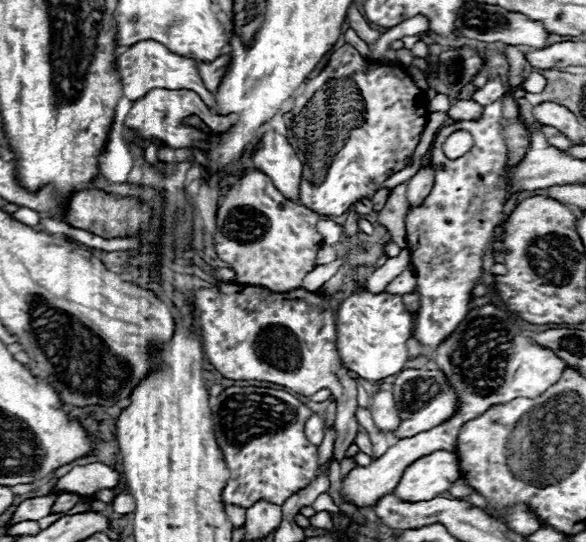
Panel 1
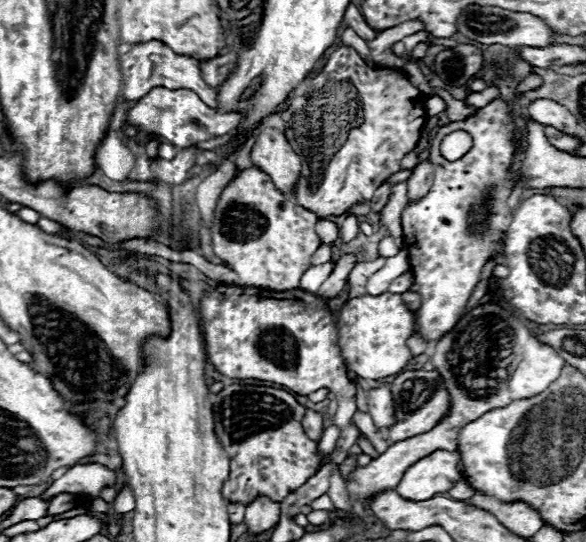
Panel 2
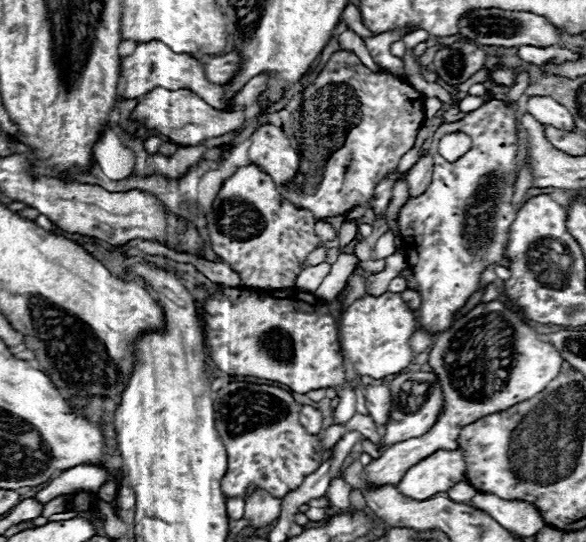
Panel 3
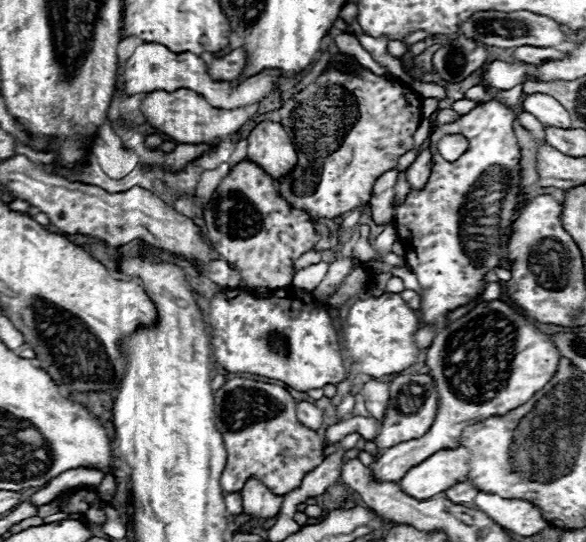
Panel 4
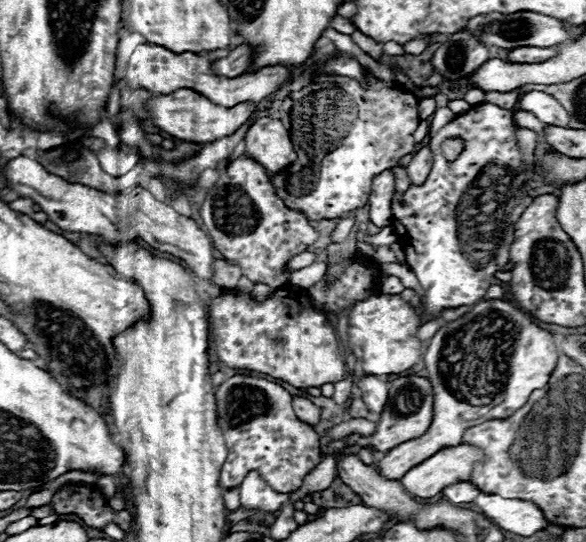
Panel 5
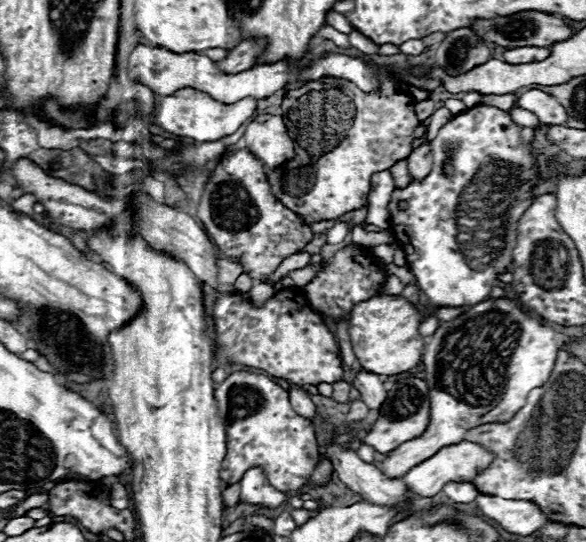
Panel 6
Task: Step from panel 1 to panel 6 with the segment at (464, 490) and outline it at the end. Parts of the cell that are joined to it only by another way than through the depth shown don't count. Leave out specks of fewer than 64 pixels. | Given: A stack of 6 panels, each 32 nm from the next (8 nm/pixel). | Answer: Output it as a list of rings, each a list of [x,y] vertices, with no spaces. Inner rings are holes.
[[[448,482],[444,486],[444,492],[456,504],[468,504],[468,502],[472,502],[478,496],[476,488],[464,488],[464,484],[458,484],[458,482]]]

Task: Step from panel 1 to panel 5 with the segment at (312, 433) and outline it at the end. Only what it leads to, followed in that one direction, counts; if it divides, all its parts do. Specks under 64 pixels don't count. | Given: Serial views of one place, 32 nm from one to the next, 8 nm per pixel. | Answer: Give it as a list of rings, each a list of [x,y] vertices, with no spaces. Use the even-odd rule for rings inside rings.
[[[292,396],[292,406],[294,406],[294,412],[298,414],[298,418],[302,418],[304,422],[316,426],[318,420],[320,420],[320,408],[314,406],[308,398],[304,396]]]

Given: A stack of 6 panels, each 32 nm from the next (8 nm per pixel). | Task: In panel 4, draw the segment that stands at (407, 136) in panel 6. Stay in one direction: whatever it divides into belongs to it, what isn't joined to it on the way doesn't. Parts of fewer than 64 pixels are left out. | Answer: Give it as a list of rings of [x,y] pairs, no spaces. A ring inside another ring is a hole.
[[[360,68],[358,76],[352,74],[342,74],[336,70],[326,70],[322,72],[316,82],[320,86],[326,84],[336,84],[342,86],[348,94],[350,100],[354,102],[354,108],[358,110],[358,118],[354,118],[354,126],[350,126],[350,134],[346,134],[346,138],[342,138],[342,146],[338,150],[334,150],[332,154],[328,154],[322,164],[312,164],[306,154],[302,154],[302,150],[298,150],[298,162],[292,170],[292,174],[280,182],[276,182],[278,186],[278,194],[296,210],[304,210],[310,214],[312,220],[320,220],[320,218],[338,218],[344,212],[350,212],[354,208],[362,208],[368,204],[370,194],[372,194],[372,184],[378,178],[378,174],[384,174],[390,168],[396,168],[398,158],[406,152],[410,152],[414,148],[414,132],[420,126],[420,102],[422,98],[412,92],[410,88],[394,82],[394,80],[386,80],[382,76],[372,74],[370,70]]]

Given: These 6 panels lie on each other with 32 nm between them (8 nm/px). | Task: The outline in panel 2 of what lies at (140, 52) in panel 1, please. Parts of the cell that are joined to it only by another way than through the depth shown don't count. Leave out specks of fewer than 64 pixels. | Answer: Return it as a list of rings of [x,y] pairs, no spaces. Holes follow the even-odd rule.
[[[158,40],[138,42],[132,52],[122,54],[120,56],[120,72],[122,72],[122,82],[124,82],[122,96],[126,96],[126,100],[140,100],[144,94],[148,94],[152,88],[158,88],[158,86],[168,88],[168,90],[186,88],[186,90],[196,92],[210,108],[218,108],[220,88],[212,88],[204,82],[200,62],[190,56],[174,54],[166,44],[162,44]]]

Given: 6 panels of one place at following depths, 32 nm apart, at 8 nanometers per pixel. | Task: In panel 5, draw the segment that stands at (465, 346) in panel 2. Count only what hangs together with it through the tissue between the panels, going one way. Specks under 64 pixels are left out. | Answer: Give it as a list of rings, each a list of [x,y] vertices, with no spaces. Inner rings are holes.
[[[482,300],[460,320],[446,322],[424,350],[426,378],[432,384],[434,416],[430,428],[414,440],[388,450],[378,462],[384,478],[402,478],[406,470],[434,456],[446,446],[458,446],[464,430],[486,420],[510,418],[522,408],[532,390],[546,386],[558,362],[554,334],[532,322],[520,308],[506,300]]]

